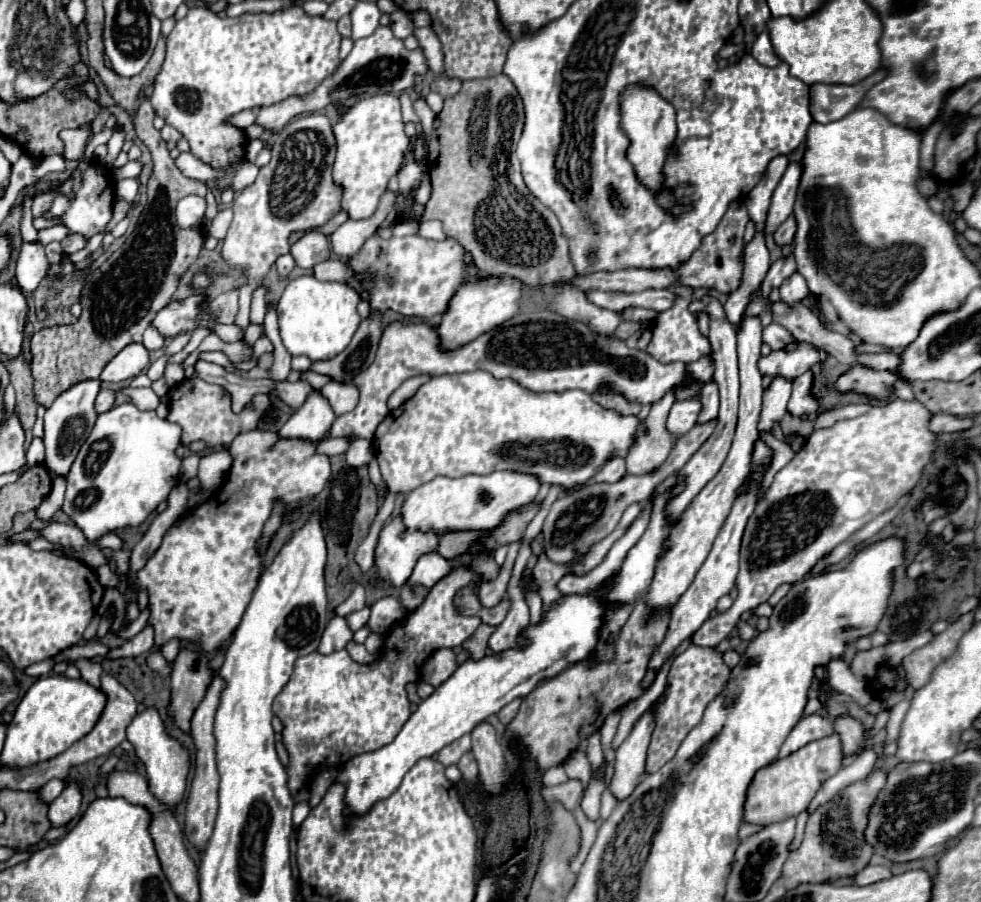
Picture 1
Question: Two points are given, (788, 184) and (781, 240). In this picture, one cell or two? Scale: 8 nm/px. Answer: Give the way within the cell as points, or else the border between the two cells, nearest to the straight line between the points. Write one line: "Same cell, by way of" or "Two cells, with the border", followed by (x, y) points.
Two cells, with the border (773, 235), (776, 229), (792, 214)

